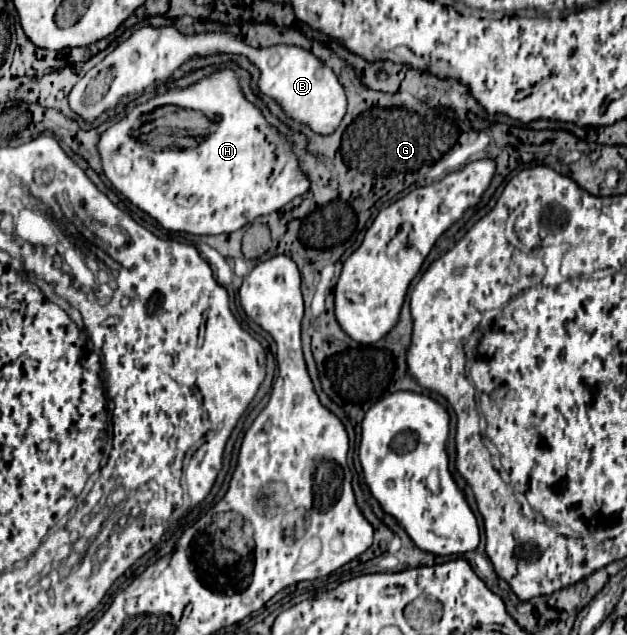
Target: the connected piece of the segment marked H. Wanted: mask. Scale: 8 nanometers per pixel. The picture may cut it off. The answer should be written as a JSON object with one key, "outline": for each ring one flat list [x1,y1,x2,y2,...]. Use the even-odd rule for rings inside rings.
{"outline":[[216,69,210,75,204,75,200,81,182,87,182,89,168,89,162,95,154,95,150,101,136,105,130,109,116,125,108,127,98,139,98,153,102,159,104,175,110,183,136,207,146,211,154,217,164,229,170,231,184,231,192,235,220,235,232,233,252,223,260,215,268,215,272,211,282,209,294,197,304,195,310,189,308,175,300,169,300,161,292,151,288,139,272,127,262,109,248,101,242,93,240,79,232,69],[162,105,178,105,182,109,198,109,206,115,222,115,214,133,206,136,197,148,184,151,148,151,142,149,136,141,132,141,132,133,140,127,140,115,154,111]]}

